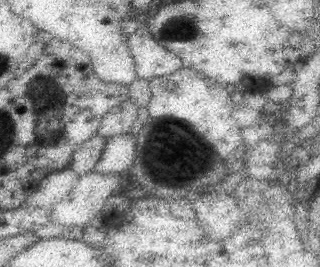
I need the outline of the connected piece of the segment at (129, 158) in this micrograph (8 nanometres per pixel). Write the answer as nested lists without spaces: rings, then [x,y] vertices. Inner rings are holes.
[[[135,132],[108,137],[93,171],[101,174],[117,172],[128,175],[129,168],[132,166],[135,157]]]

